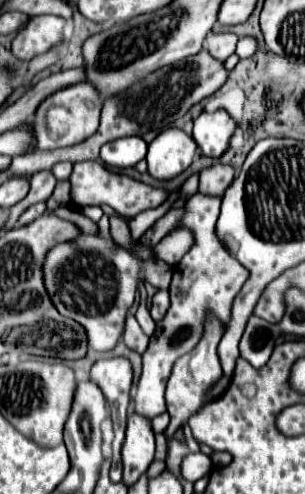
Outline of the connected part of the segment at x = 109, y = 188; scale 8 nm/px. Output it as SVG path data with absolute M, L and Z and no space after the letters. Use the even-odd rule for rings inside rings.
M77 162L73 164L73 172L69 182L57 182L55 192L51 194L51 198L47 200L47 208L59 208L65 206L67 202L83 208L83 206L110 206L121 216L133 218L137 216L141 210L149 210L149 208L157 208L159 204L163 204L163 200L167 198L167 192L161 188L151 188L143 182L137 182L129 176L115 173L105 168L101 162ZM69 182L71 182L71 200L69 200Z

